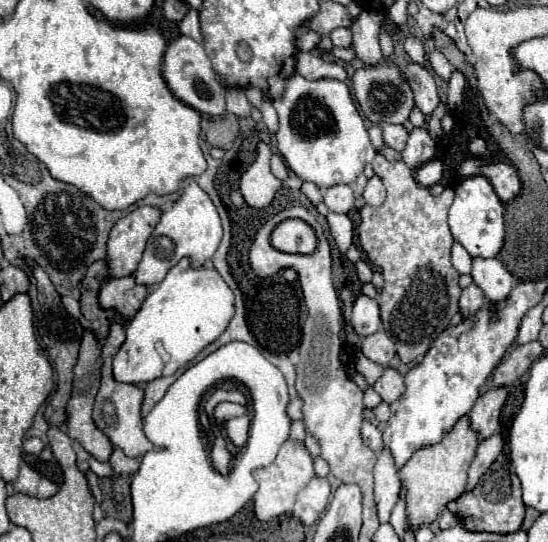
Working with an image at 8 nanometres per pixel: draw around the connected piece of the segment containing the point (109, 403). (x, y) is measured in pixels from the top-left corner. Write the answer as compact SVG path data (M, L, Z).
M114 323L110 327L110 335L102 347L102 381L100 381L100 389L94 401L94 425L110 439L110 443L118 449L124 451L124 455L128 457L138 457L148 453L150 449L154 449L154 445L146 439L144 431L142 431L142 417L140 417L140 407L142 407L142 387L138 385L126 385L126 383L114 383L112 377L112 357L116 355L118 347L124 343L126 335L124 335L124 327L120 323Z

